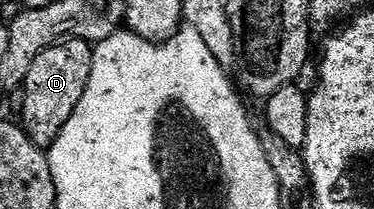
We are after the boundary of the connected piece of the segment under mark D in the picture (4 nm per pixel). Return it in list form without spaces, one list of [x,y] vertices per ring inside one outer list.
[[[72,37],[36,55],[36,59],[27,68],[24,92],[21,94],[20,124],[28,139],[32,139],[32,143],[41,149],[49,150],[56,143],[60,131],[64,131],[64,123],[72,119],[72,111],[76,111],[76,103],[80,103],[84,95],[84,87],[88,87],[93,58],[94,45]]]

